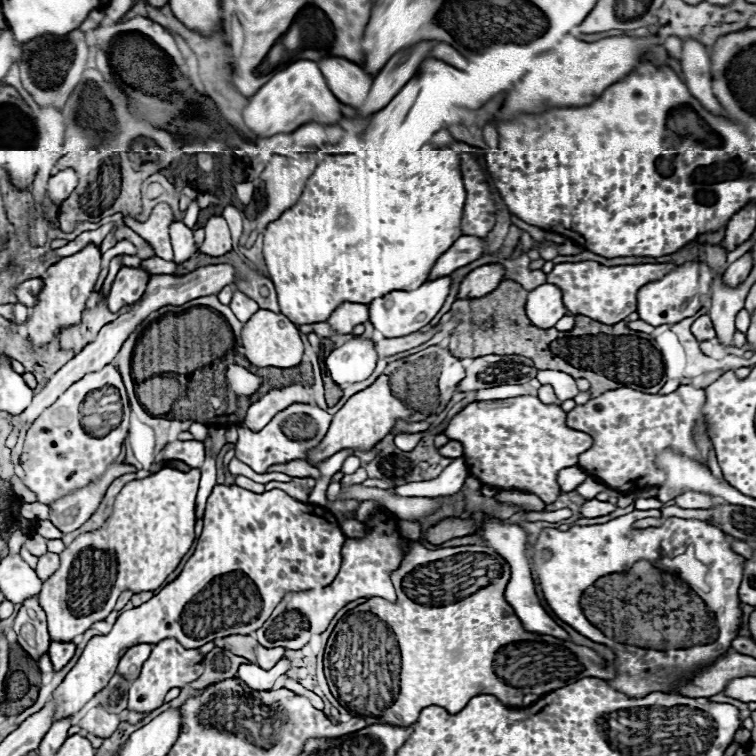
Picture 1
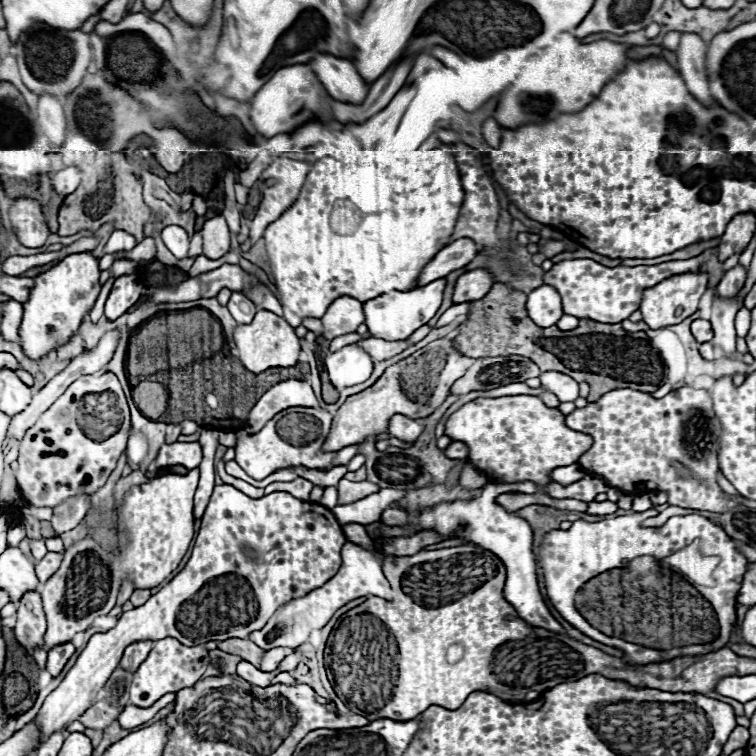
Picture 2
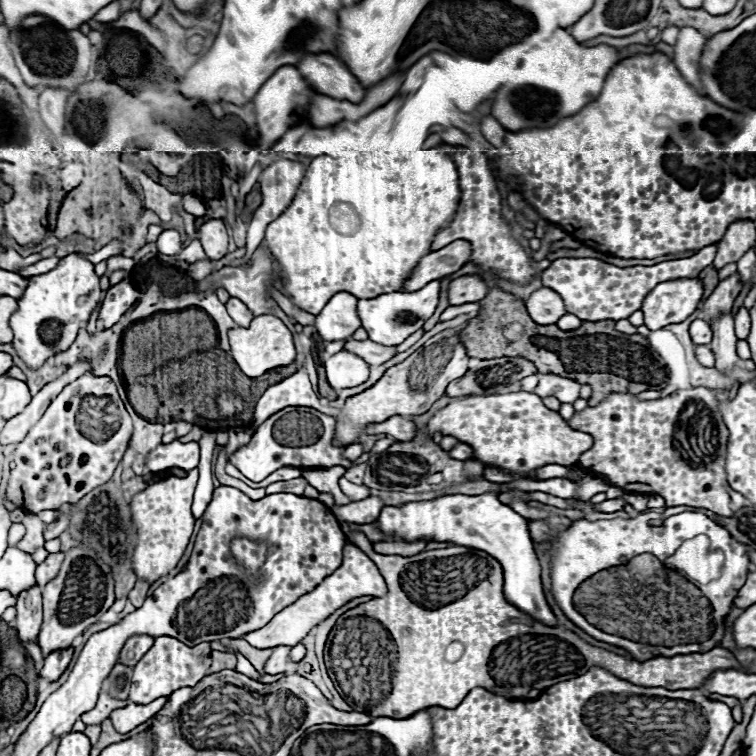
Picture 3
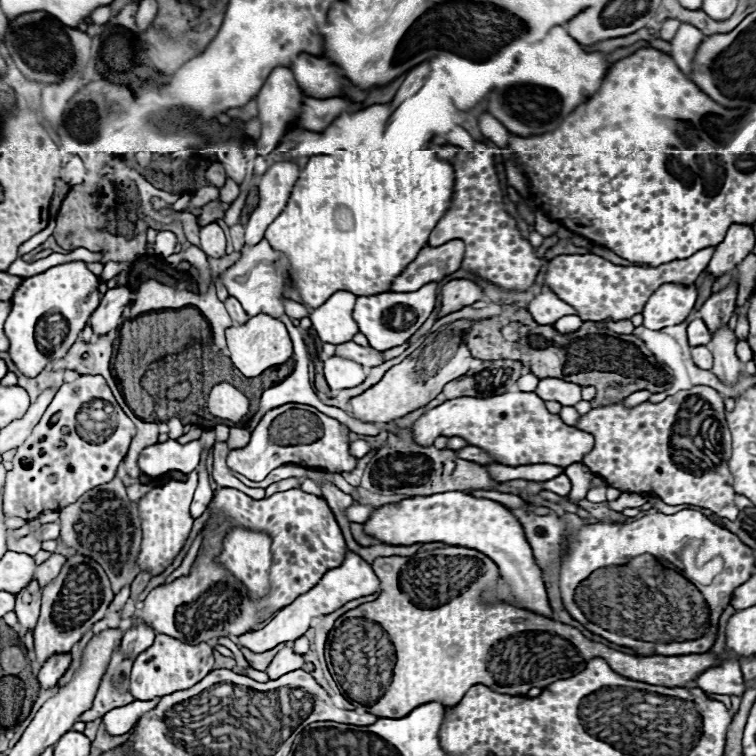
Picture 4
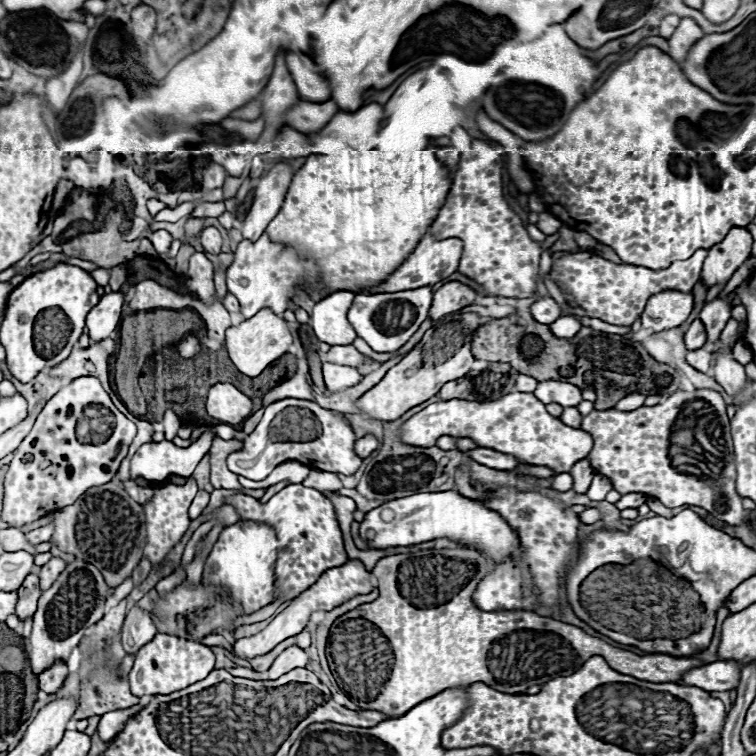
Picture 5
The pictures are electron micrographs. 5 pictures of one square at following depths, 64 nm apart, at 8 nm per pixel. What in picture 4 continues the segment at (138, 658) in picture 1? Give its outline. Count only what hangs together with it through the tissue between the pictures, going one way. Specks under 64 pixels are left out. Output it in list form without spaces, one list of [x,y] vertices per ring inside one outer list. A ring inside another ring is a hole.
[[[144,624],[126,630],[126,634],[122,638],[122,646],[120,646],[124,658],[136,658],[138,652],[144,652],[146,648],[150,648],[150,644],[154,642],[154,636],[156,634]]]

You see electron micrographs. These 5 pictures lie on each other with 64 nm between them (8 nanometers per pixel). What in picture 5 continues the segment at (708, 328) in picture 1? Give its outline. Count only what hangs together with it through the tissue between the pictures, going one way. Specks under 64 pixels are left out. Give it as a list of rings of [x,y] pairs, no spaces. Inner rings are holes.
[[[698,318],[686,330],[684,342],[686,342],[688,350],[698,350],[698,348],[702,348],[706,344],[706,330],[704,330],[704,324]]]

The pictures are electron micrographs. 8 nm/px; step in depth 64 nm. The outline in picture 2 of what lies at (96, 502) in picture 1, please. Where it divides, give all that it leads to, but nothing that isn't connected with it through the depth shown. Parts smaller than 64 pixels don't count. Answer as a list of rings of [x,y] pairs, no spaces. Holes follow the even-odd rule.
[[[90,494],[76,496],[74,500],[64,500],[62,504],[54,506],[52,528],[56,530],[56,534],[68,532],[68,530],[76,528],[84,520],[88,510],[90,510]]]

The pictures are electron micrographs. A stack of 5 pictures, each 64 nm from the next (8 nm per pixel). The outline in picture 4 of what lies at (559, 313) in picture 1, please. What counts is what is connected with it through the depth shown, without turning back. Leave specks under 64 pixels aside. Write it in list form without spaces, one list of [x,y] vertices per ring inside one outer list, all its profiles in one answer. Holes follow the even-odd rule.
[[[546,290],[546,292],[540,292],[538,296],[534,296],[534,300],[528,304],[528,312],[532,314],[532,318],[538,324],[554,324],[554,320],[558,320],[566,314],[574,314],[576,310],[572,306],[568,306],[566,302],[562,302],[554,292]]]

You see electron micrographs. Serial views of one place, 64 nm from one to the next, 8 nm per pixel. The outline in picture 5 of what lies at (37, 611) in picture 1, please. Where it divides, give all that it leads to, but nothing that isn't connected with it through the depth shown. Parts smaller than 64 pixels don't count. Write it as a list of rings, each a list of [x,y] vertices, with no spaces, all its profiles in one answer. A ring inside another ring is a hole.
[[[30,574],[24,584],[18,588],[18,604],[16,604],[16,616],[20,620],[32,618],[38,606],[38,598],[40,598],[40,588],[38,588],[38,576]]]

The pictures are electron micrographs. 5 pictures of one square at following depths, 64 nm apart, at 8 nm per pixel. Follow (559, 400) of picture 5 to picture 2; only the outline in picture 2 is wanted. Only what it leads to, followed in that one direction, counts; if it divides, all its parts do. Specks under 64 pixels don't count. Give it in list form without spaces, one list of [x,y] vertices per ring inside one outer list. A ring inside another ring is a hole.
[[[540,374],[540,380],[542,380],[542,388],[554,392],[560,398],[560,402],[574,402],[578,398],[578,382],[572,380],[570,376]]]

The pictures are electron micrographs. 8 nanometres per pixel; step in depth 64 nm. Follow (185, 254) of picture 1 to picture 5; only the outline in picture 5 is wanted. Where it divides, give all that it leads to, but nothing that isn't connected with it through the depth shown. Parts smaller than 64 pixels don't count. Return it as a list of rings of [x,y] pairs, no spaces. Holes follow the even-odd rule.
[[[158,230],[158,232],[152,232],[152,244],[156,248],[158,254],[168,254],[170,250],[170,244],[172,244],[172,236],[166,232],[166,230]]]

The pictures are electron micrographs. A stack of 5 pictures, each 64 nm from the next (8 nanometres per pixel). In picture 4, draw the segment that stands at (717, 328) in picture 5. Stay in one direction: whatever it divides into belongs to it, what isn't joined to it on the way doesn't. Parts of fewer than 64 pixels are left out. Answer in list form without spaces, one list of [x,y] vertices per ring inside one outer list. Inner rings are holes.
[[[730,282],[726,288],[712,294],[700,308],[702,320],[706,322],[710,332],[716,332],[722,324],[728,324],[734,308],[736,308],[736,292],[738,292],[738,284]]]

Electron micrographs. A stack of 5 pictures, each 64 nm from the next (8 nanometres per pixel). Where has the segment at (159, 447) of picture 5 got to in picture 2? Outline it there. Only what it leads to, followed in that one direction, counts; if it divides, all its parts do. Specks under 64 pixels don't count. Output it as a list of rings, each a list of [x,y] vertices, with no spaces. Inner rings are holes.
[[[172,442],[164,444],[156,456],[156,466],[174,466],[182,464],[188,470],[198,468],[202,462],[202,446],[198,442]]]

